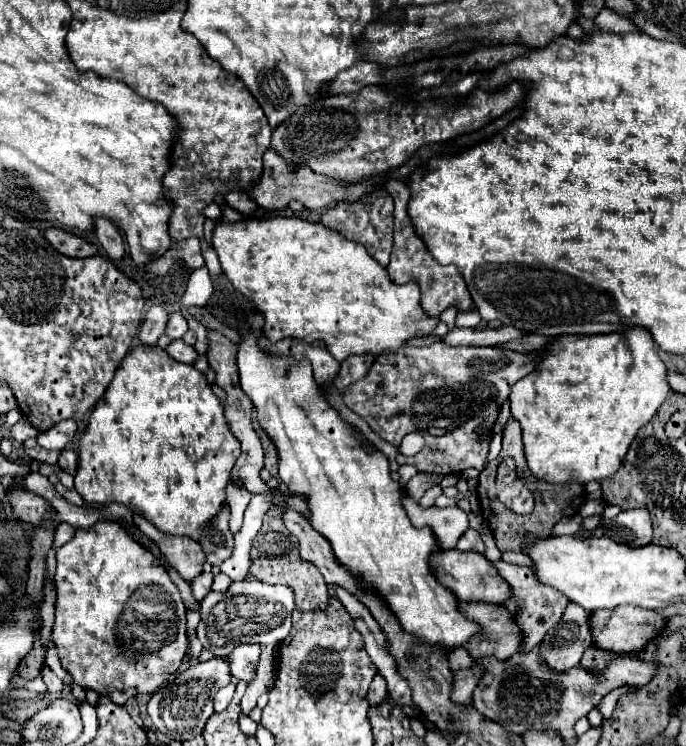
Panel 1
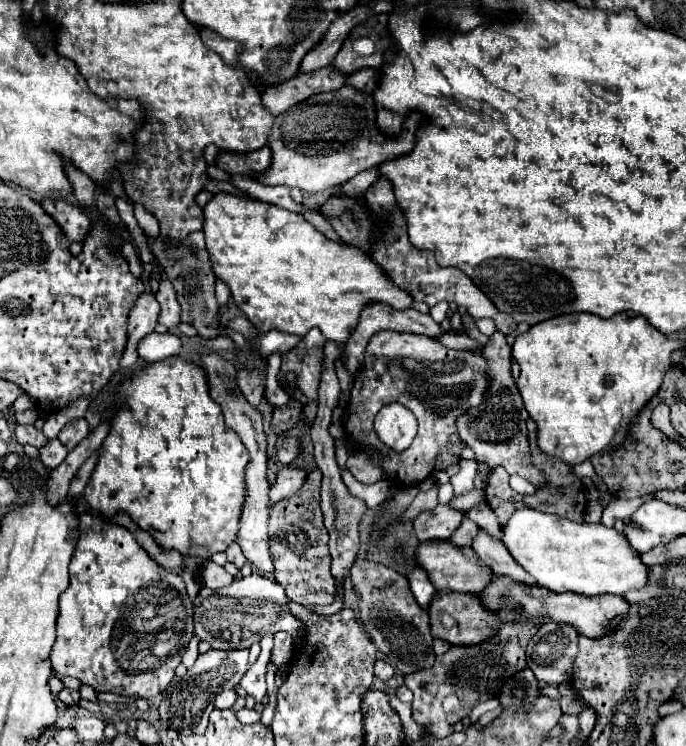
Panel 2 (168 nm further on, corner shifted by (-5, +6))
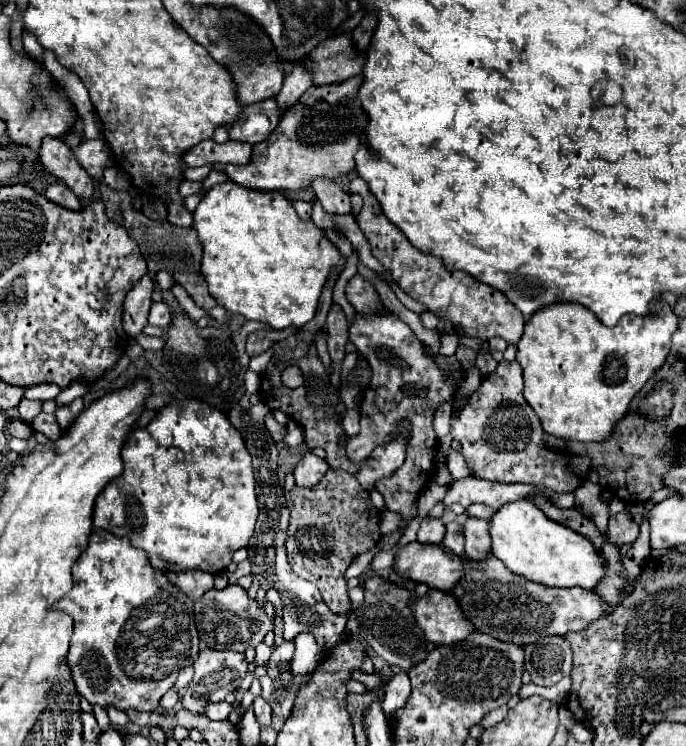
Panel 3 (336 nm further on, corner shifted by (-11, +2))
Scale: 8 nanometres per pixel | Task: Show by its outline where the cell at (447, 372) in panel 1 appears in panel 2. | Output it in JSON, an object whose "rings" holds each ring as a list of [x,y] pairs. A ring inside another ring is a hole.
{"rings":[[[380,331],[370,339],[364,353],[364,367],[354,377],[344,429],[352,441],[366,445],[368,451],[378,411],[388,403],[402,403],[408,407],[418,421],[418,435],[406,451],[390,453],[394,463],[382,467],[394,483],[416,485],[430,477],[442,449],[460,457],[460,449],[466,447],[464,441],[456,445],[450,437],[458,433],[456,419],[484,399],[492,381],[486,367],[484,353],[480,351],[454,351],[444,347],[438,339],[414,333]]]}

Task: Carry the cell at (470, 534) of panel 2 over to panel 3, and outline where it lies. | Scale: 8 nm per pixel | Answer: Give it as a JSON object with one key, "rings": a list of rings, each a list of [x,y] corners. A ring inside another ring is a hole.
{"rings":[[[446,523],[446,533],[442,539],[442,547],[452,551],[454,555],[464,557],[464,537],[460,535],[460,525],[458,523]]]}

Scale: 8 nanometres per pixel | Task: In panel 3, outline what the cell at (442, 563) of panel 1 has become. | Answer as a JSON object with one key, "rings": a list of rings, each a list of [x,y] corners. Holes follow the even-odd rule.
{"rings":[[[412,541],[398,549],[394,571],[416,583],[426,583],[430,589],[450,591],[452,583],[460,579],[462,559],[444,551],[440,545],[422,545]]]}

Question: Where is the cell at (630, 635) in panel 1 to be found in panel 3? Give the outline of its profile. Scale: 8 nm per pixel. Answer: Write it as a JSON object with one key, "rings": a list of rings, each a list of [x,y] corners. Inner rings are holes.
{"rings":[[[486,555],[482,561],[466,561],[464,575],[450,593],[458,599],[464,617],[476,631],[518,647],[524,647],[544,635],[582,631],[592,621],[612,611],[608,603],[600,603],[600,597],[594,591],[582,587],[558,589],[520,579],[520,575],[512,575],[512,571],[508,571],[494,555]]]}

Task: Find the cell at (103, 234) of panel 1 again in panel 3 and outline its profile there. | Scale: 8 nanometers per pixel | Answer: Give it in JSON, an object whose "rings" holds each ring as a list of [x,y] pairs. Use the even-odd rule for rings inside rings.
{"rings":[[[44,137],[40,145],[40,163],[44,169],[62,179],[82,201],[90,201],[94,195],[94,181],[90,175],[80,167],[80,163],[74,159],[72,151],[66,147],[62,139],[56,137]]]}

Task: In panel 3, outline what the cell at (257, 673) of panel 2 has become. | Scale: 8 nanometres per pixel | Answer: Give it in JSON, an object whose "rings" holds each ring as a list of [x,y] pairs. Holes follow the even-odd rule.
{"rings":[[[256,697],[252,709],[254,709],[256,721],[260,723],[260,727],[268,727],[270,721],[272,721],[272,709],[270,709],[270,705],[262,697]]]}

